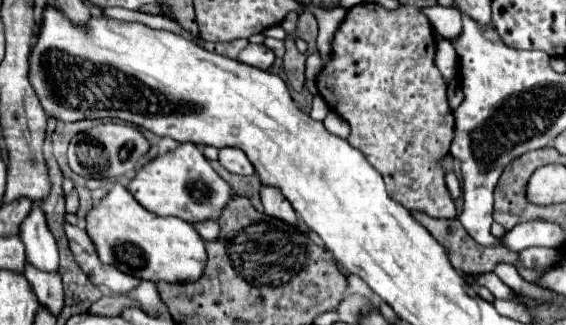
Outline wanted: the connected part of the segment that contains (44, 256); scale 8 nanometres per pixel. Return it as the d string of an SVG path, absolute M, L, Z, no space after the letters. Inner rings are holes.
M34 205L30 215L22 221L18 235L26 247L26 261L32 267L50 273L58 271L58 247L38 205Z

